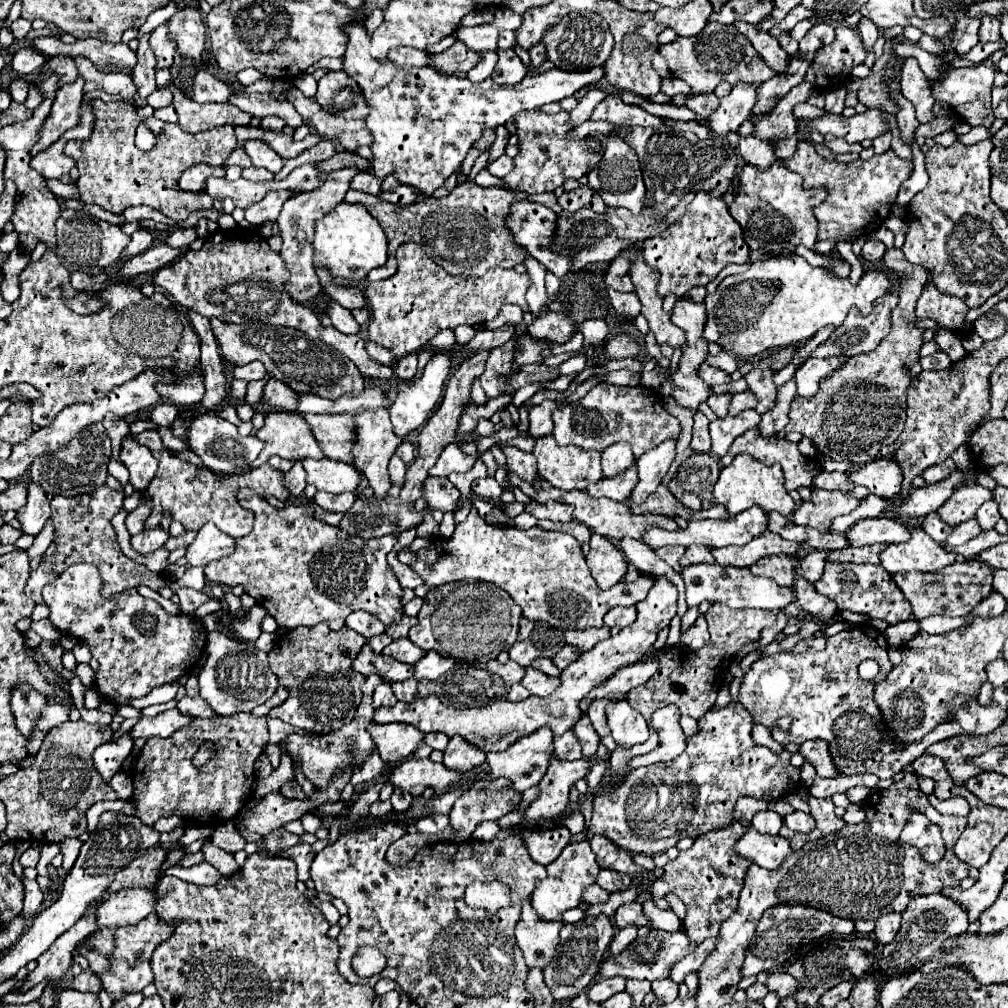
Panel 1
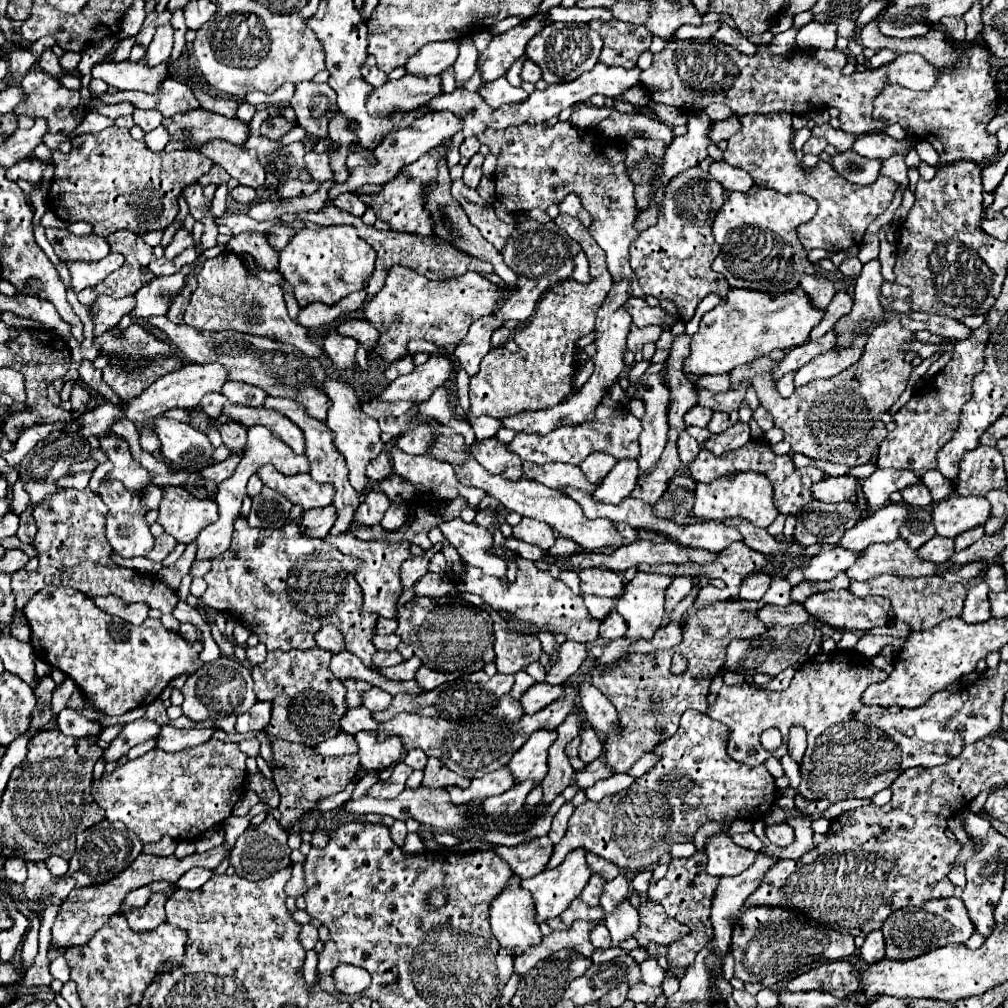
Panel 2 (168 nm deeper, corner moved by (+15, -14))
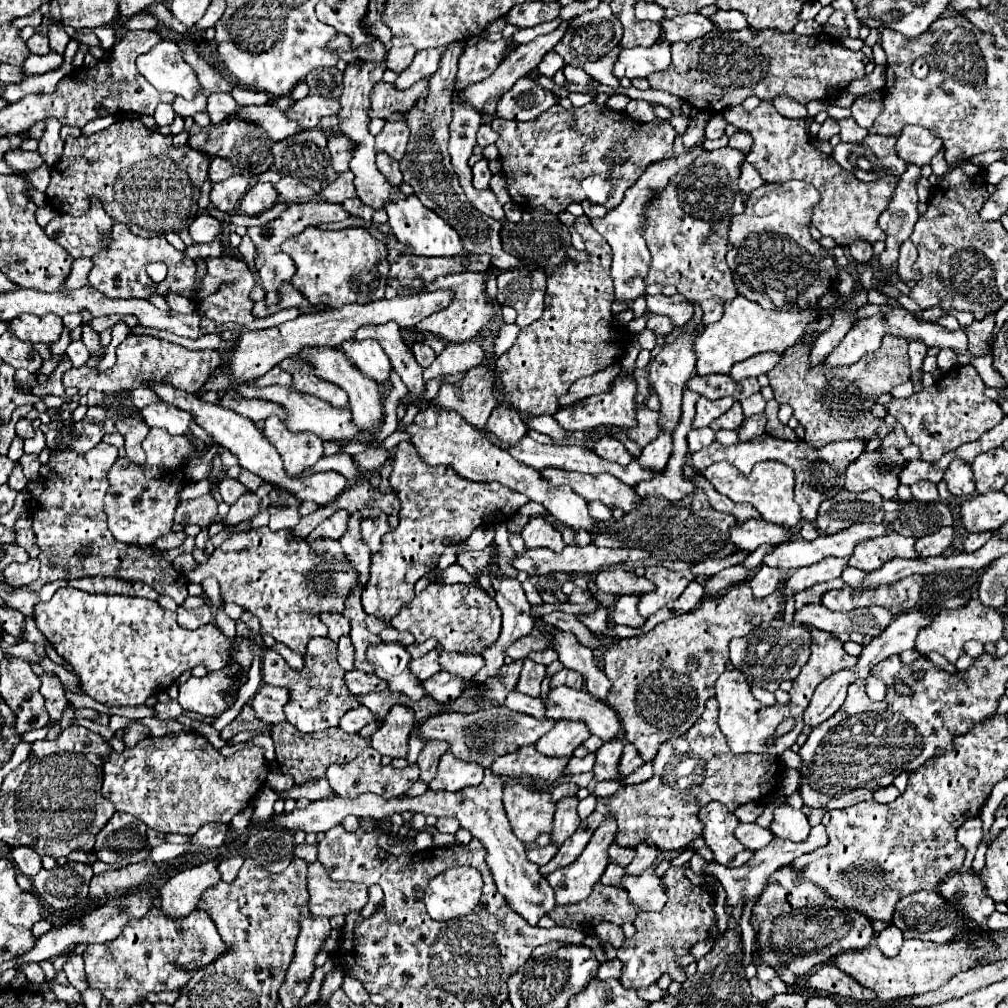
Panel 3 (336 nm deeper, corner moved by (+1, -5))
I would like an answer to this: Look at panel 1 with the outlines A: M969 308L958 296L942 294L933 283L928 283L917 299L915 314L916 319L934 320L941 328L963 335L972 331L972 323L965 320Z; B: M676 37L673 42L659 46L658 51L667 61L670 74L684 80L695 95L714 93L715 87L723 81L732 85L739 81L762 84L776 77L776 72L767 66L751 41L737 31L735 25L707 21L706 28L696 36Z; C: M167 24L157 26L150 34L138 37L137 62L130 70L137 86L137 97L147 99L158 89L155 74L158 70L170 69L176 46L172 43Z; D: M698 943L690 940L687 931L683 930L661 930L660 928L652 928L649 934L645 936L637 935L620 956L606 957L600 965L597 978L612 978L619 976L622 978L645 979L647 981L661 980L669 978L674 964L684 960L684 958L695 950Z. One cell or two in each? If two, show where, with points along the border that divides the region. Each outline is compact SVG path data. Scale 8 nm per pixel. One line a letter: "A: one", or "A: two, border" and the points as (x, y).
A: one
B: one
C: two, border (150, 34), (147, 40), (153, 52), (155, 59), (154, 68), (156, 70)
D: one

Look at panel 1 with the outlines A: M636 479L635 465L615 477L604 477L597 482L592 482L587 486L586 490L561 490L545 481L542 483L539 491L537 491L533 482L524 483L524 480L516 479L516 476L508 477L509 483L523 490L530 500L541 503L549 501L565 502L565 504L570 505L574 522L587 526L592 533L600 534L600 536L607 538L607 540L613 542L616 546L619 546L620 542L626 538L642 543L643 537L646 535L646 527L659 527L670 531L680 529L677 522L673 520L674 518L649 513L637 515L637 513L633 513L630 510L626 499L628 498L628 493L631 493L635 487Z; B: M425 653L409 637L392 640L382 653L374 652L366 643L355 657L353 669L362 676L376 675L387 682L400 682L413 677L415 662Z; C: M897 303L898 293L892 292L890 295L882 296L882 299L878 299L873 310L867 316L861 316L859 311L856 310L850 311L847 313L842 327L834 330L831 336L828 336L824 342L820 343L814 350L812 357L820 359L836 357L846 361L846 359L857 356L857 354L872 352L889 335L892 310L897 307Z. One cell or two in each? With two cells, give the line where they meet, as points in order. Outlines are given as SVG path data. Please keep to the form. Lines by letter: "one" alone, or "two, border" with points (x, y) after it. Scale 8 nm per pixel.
A: two, border (586, 490), (586, 493), (592, 497), (601, 496), (625, 502)
B: two, border (382, 653), (398, 660), (413, 665)
C: one

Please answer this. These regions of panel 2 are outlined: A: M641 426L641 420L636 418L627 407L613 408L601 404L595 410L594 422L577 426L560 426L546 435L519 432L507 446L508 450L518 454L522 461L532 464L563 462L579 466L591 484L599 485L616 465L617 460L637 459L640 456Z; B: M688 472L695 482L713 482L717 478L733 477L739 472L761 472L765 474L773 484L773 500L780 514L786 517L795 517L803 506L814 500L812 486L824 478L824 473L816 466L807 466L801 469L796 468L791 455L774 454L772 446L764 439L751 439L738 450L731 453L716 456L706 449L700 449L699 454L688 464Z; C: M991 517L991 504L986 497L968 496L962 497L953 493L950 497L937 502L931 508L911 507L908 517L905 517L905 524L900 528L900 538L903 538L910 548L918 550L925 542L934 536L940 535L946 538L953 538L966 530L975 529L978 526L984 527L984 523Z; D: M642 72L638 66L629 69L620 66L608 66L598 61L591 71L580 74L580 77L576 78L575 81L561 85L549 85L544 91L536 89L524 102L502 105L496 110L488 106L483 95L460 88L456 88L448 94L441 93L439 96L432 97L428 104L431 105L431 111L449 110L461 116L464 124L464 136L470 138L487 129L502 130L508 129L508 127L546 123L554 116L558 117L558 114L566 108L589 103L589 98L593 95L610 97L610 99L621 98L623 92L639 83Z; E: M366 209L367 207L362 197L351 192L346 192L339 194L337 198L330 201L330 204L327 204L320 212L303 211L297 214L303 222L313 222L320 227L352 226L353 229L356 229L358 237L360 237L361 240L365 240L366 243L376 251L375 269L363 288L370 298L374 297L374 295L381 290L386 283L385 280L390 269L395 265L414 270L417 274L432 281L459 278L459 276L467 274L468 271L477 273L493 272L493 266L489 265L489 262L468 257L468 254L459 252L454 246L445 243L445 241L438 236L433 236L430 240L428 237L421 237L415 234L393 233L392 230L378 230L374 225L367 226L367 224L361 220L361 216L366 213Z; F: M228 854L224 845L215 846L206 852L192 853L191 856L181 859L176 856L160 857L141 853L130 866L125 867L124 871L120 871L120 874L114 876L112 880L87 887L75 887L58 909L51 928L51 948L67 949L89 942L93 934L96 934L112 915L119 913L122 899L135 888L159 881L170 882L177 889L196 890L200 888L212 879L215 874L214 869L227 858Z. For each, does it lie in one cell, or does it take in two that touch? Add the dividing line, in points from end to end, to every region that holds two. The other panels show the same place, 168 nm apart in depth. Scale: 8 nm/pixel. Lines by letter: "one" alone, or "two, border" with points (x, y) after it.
A: two, border (617, 459), (606, 451), (592, 451), (578, 465)
B: one
C: two, border (931, 507), (931, 523), (937, 534)
D: one
E: two, border (330, 204), (345, 211), (360, 217)
F: two, border (213, 871), (205, 867), (192, 866), (177, 880), (176, 885)

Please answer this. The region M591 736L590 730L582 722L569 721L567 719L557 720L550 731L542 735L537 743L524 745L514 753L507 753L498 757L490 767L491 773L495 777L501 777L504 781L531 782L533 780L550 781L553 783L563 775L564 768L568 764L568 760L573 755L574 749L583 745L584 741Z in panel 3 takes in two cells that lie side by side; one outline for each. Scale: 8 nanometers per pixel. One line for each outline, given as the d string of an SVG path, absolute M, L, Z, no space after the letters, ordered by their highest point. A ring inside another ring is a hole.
M557 720L550 731L535 743L536 750L547 757L572 757L574 749L583 745L591 736L590 730L582 722Z
M535 744L524 745L514 753L507 753L498 757L490 767L495 777L501 777L504 781L531 782L533 780L550 781L553 783L563 775L564 768L569 758L547 757L536 750Z

